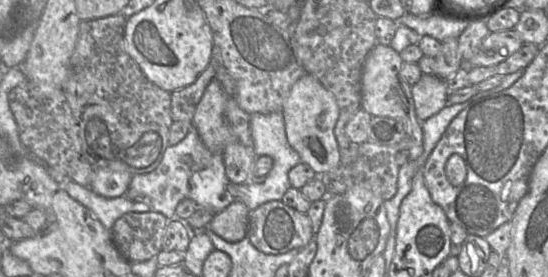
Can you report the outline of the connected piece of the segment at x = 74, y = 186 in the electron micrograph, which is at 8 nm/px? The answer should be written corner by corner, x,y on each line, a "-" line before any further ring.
74,181
63,185
63,189
72,199
89,209
107,230
111,230
116,220
127,213
152,211
152,208
148,205
134,202
125,195
105,198
93,192
89,187
81,186

